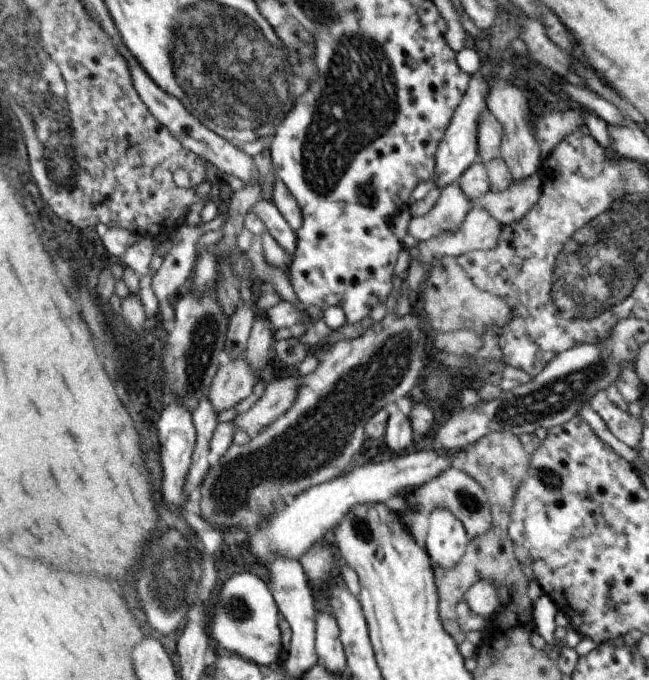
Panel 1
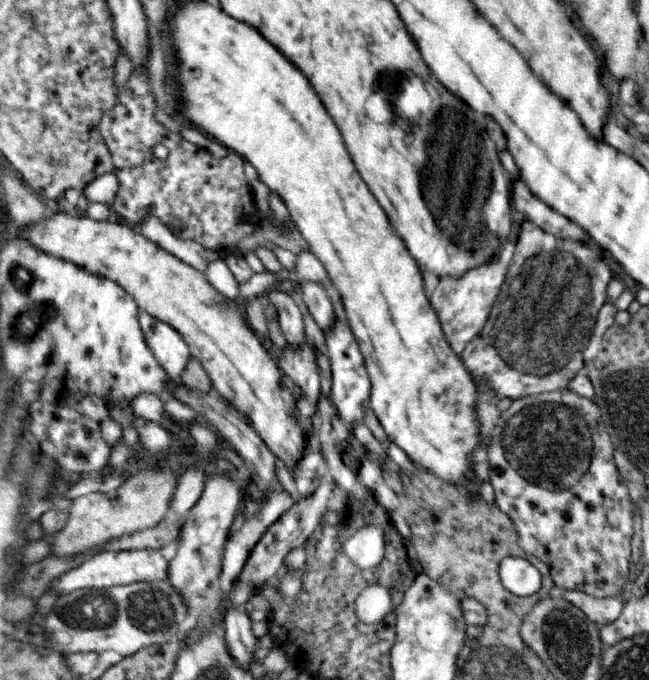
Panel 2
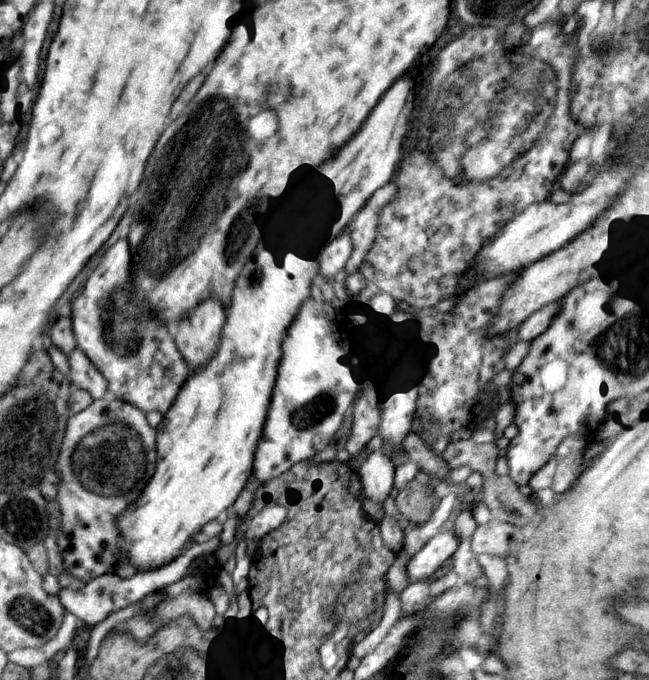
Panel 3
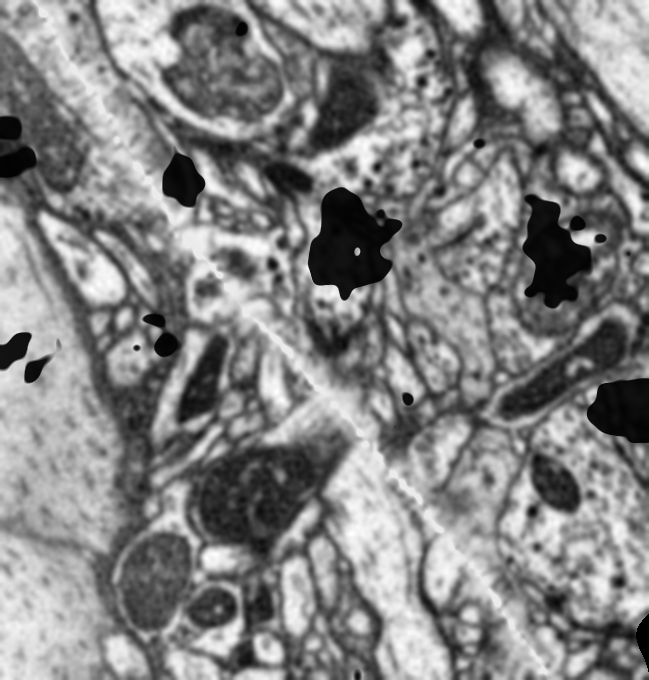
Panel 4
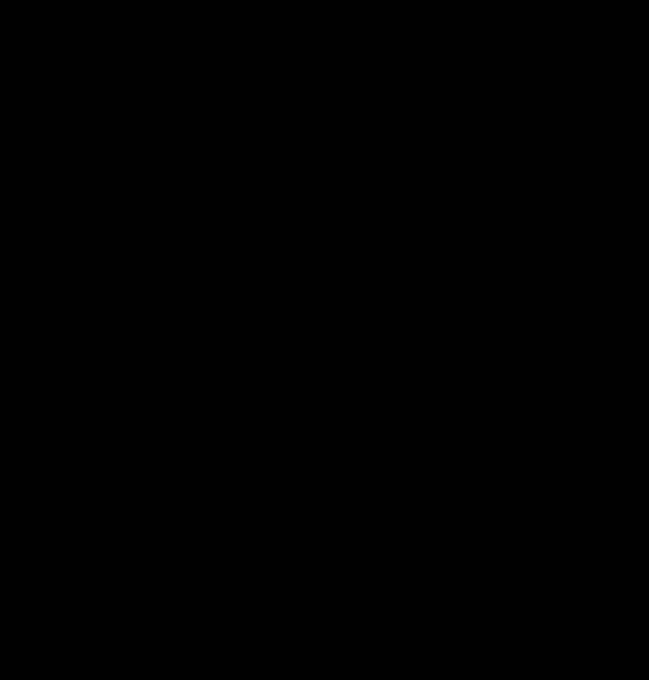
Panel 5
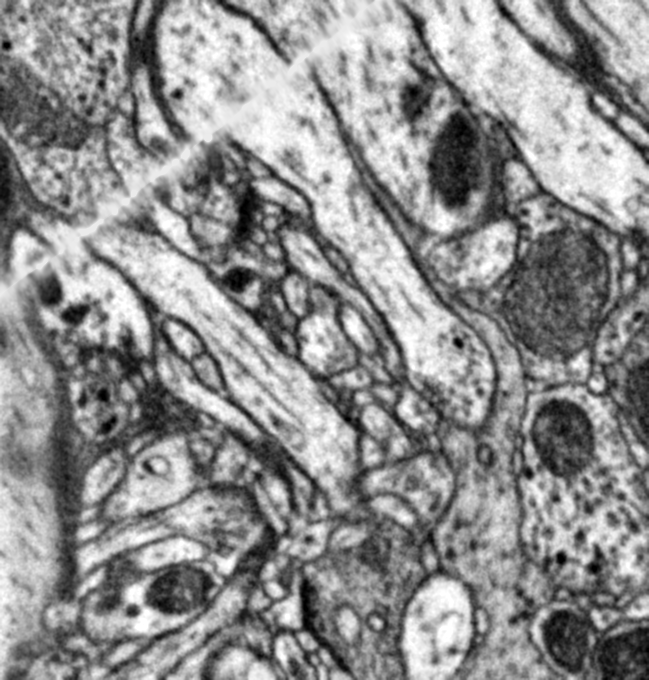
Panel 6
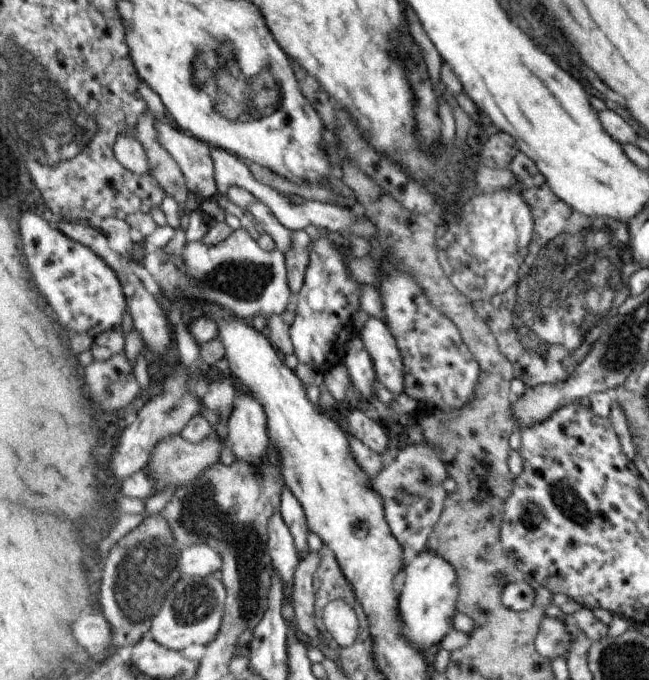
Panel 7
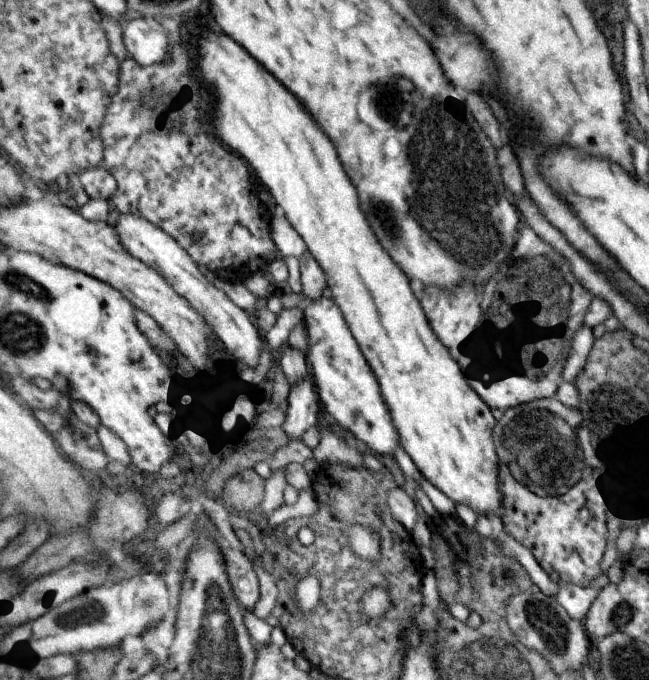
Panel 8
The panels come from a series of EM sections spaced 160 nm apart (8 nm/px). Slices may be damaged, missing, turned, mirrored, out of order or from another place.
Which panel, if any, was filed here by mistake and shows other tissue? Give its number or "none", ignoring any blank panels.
none

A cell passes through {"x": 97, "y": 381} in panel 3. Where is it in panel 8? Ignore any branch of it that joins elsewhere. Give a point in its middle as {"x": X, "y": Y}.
{"x": 583, "y": 347}

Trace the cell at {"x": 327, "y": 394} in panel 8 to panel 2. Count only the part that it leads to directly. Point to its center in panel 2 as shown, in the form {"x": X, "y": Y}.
{"x": 351, "y": 392}

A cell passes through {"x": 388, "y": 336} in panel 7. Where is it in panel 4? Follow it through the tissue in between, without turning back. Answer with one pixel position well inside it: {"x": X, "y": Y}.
{"x": 402, "y": 377}

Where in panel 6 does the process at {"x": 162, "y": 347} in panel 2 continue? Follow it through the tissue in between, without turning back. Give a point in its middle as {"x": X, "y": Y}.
{"x": 184, "y": 340}

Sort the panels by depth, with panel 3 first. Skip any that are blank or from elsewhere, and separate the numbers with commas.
3, 8, 2, 6, 7, 4, 1

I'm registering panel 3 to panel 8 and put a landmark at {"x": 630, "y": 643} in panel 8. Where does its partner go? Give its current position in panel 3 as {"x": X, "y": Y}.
{"x": 21, "y": 655}

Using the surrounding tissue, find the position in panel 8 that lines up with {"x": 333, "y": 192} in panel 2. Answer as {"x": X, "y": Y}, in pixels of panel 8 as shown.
{"x": 330, "y": 189}

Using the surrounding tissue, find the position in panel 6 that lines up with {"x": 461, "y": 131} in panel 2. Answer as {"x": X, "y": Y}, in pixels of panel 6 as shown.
{"x": 463, "y": 127}

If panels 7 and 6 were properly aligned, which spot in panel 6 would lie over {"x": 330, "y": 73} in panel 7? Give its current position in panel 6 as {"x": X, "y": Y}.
{"x": 343, "y": 77}

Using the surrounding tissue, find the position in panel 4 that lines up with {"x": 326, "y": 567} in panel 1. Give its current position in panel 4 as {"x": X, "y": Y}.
{"x": 330, "y": 569}

